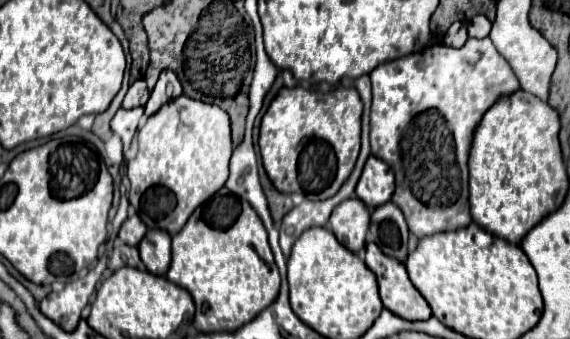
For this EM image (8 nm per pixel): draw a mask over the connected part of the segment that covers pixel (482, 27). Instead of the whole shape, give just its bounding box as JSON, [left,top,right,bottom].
[468,16,490,38]

